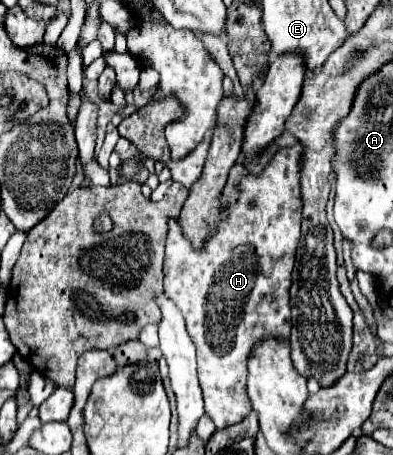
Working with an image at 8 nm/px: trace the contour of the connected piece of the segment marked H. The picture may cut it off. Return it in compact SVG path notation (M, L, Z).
M300 144L280 150L270 166L260 174L246 174L240 164L230 170L230 178L224 186L222 204L230 204L228 216L220 214L220 226L216 236L206 242L202 252L192 250L190 242L182 236L178 220L170 222L164 258L164 292L186 320L188 334L198 352L198 378L204 394L206 414L214 420L216 428L228 428L242 422L252 406L248 402L246 380L248 360L258 342L266 338L288 340L290 338L290 276L296 260L296 248L300 240Z

